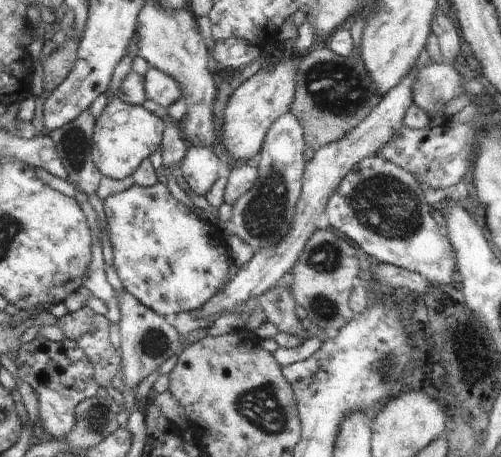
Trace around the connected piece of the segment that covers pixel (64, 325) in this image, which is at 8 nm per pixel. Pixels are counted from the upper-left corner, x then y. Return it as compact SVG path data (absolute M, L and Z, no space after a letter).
M82 307L79 311L67 313L55 324L64 338L74 341L84 355L90 360L94 371L94 381L98 387L112 387L112 379L121 371L119 351L110 341L110 325L105 316L94 313L90 307Z

